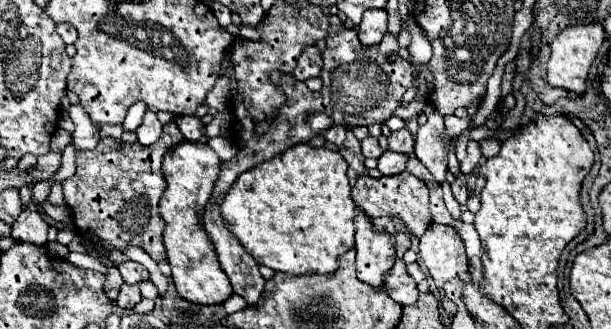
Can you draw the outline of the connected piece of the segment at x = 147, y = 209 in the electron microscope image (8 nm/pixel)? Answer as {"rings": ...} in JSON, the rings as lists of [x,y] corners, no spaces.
{"rings":[[[171,120],[169,124],[163,126],[163,134],[161,140],[153,146],[133,146],[131,152],[131,144],[123,144],[121,150],[117,150],[117,142],[113,138],[101,138],[99,144],[89,150],[89,152],[77,152],[77,172],[75,176],[71,176],[69,180],[63,180],[63,196],[67,206],[73,210],[73,218],[75,218],[75,226],[79,236],[83,238],[97,238],[103,242],[109,242],[113,246],[117,246],[119,250],[125,244],[135,244],[141,246],[153,260],[165,260],[165,246],[163,246],[163,218],[159,214],[159,200],[167,188],[163,172],[161,172],[161,160],[163,154],[177,146],[179,142],[183,142],[185,138],[181,136],[175,120]]]}

